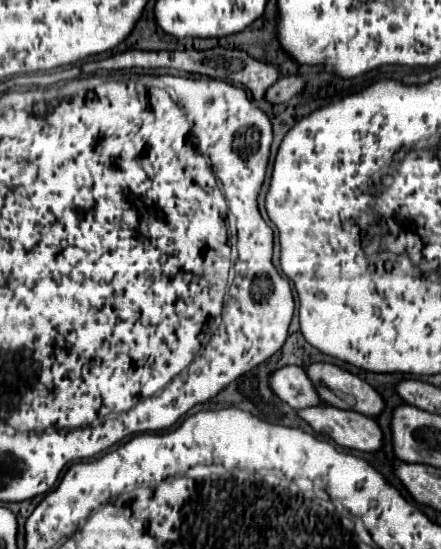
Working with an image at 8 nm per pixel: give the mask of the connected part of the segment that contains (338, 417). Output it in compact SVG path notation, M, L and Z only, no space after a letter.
M316 404L296 412L314 432L332 438L342 448L374 452L382 446L382 432L376 420L360 412L340 410L332 404Z

